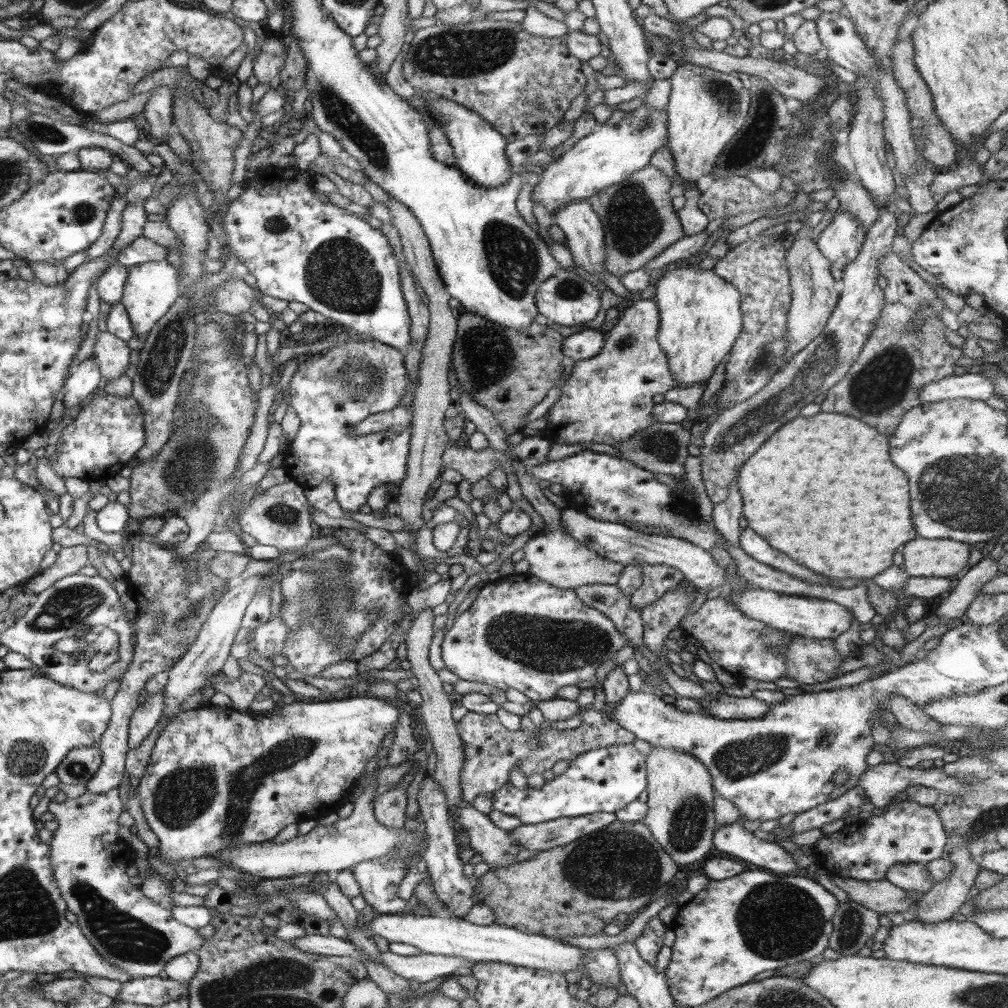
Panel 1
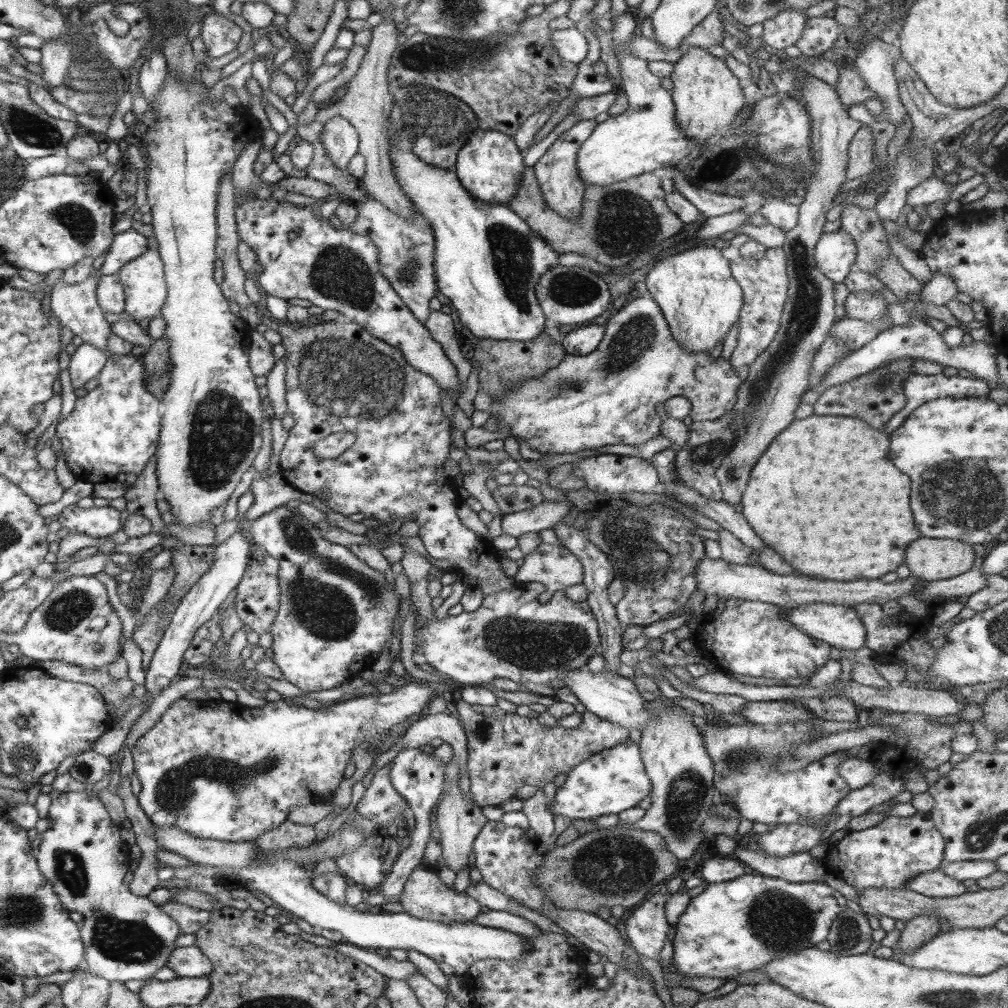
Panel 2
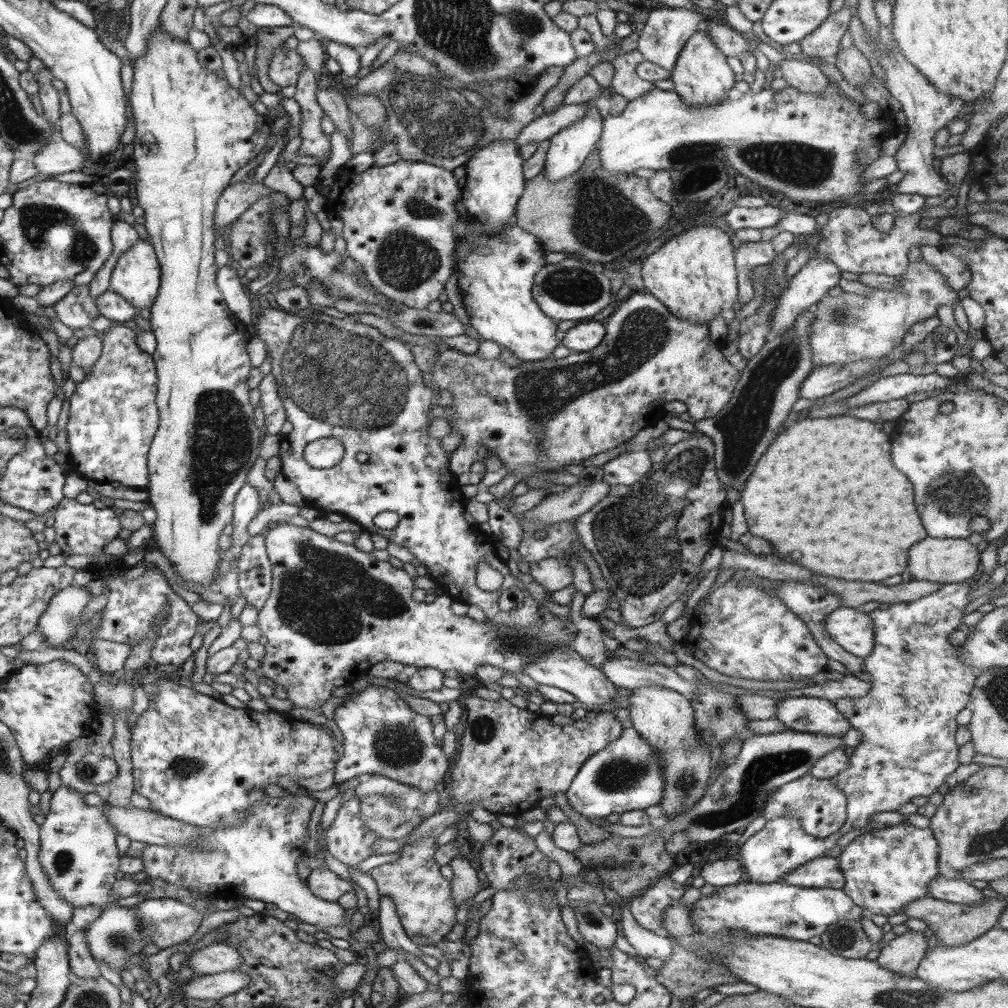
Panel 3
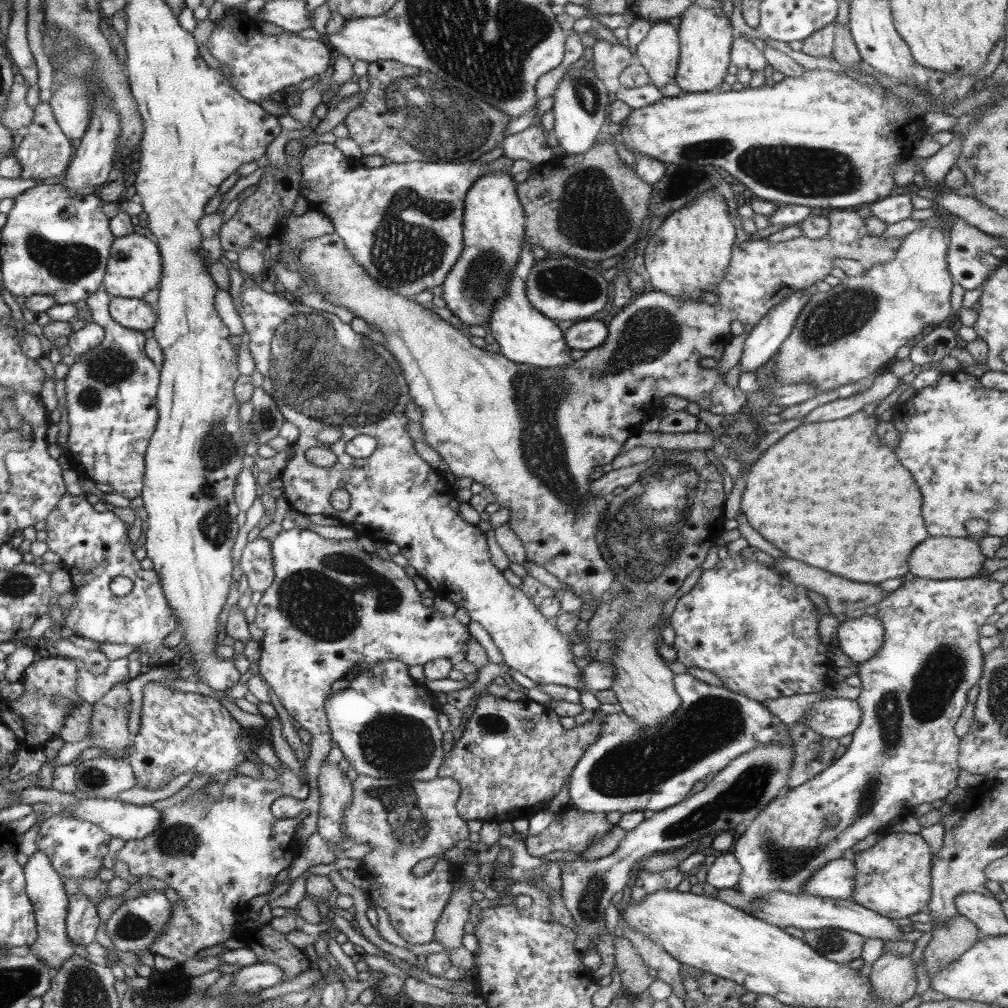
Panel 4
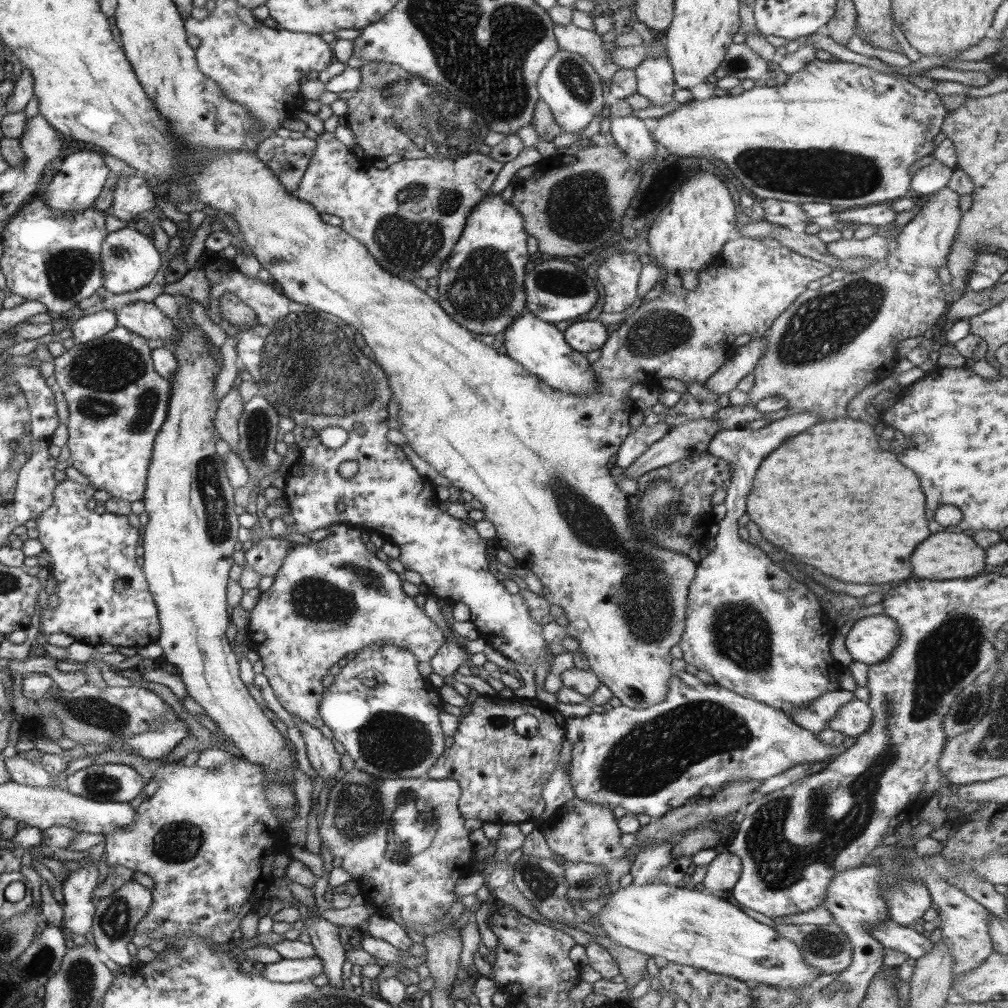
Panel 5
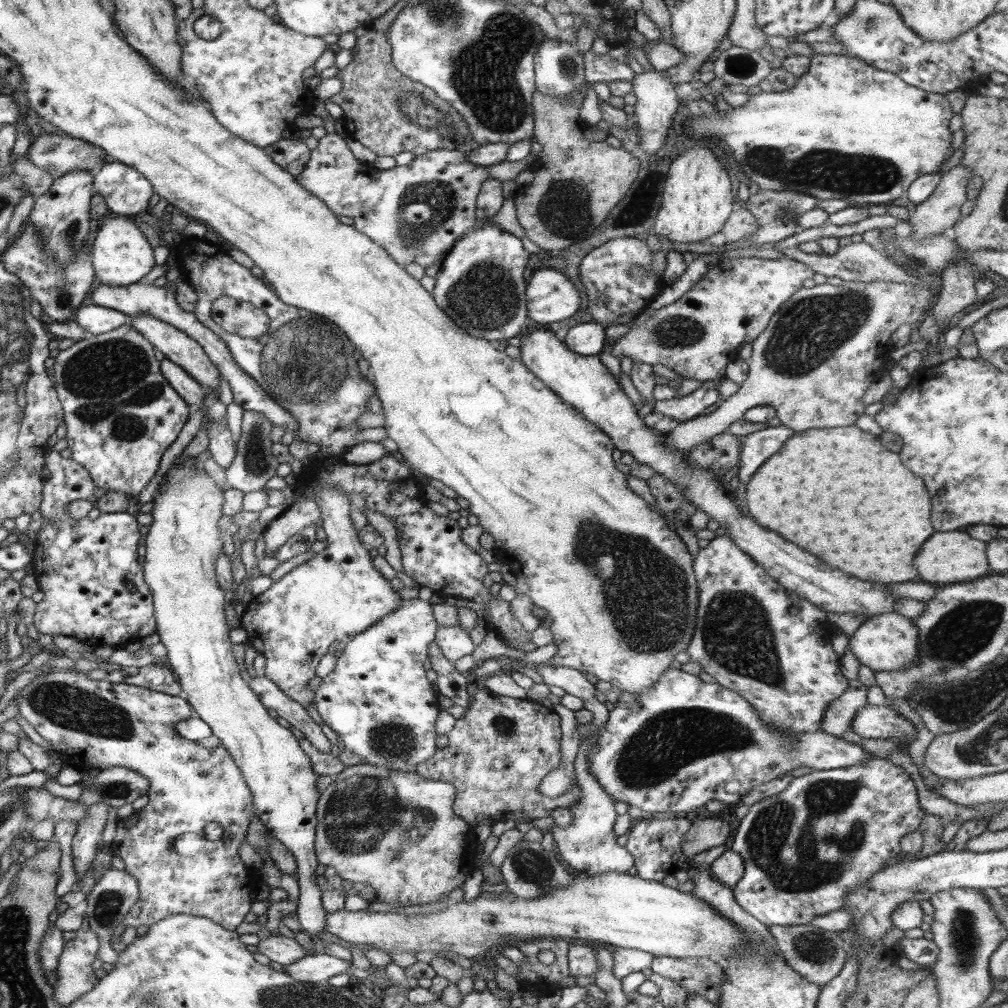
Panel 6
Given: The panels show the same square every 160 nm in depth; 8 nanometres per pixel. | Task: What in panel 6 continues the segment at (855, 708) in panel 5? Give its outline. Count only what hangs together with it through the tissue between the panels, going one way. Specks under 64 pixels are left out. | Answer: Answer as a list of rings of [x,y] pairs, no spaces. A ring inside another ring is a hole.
[[[862,706],[853,717],[851,731],[861,738],[896,738],[908,742],[916,739],[914,725],[889,706]]]

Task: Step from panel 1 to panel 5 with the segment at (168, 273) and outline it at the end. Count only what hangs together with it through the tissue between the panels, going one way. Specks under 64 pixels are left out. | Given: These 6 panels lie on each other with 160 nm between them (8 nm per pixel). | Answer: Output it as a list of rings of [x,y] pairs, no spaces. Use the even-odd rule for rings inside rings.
[[[122,228],[112,232],[105,239],[101,262],[104,273],[104,288],[109,294],[122,294],[148,286],[162,266],[162,256],[148,235],[135,229]]]

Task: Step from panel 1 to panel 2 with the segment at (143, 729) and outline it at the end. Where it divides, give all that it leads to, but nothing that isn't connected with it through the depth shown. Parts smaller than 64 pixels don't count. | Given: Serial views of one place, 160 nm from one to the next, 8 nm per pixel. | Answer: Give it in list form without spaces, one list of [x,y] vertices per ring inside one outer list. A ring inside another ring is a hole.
[[[247,491],[238,498],[238,517],[240,520],[236,531],[224,543],[215,547],[215,557],[214,561],[212,561],[212,567],[210,567],[208,573],[204,573],[200,577],[200,580],[192,588],[188,589],[185,597],[179,602],[179,606],[174,609],[167,627],[163,630],[162,638],[154,651],[148,669],[145,671],[144,686],[147,692],[151,694],[152,699],[156,698],[159,692],[162,692],[162,689],[170,686],[174,677],[181,673],[181,668],[184,664],[184,653],[190,646],[196,631],[217,614],[216,610],[220,608],[220,604],[228,598],[228,594],[234,588],[240,585],[252,548],[250,541],[246,539],[246,534],[244,533],[246,531],[245,515],[248,508],[254,504],[254,500],[255,497],[250,491]]]

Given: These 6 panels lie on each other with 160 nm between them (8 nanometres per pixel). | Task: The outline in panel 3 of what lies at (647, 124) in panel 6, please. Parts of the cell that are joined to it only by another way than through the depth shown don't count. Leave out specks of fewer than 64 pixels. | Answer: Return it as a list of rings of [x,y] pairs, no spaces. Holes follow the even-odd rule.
[[[660,6],[657,10],[648,10],[650,16],[646,20],[644,30],[639,34],[638,45],[635,48],[642,54],[647,61],[655,62],[671,70],[677,61],[680,51],[686,44],[686,41],[692,35],[698,33],[700,28],[704,28],[706,17],[696,10],[687,10],[686,8],[671,8]]]

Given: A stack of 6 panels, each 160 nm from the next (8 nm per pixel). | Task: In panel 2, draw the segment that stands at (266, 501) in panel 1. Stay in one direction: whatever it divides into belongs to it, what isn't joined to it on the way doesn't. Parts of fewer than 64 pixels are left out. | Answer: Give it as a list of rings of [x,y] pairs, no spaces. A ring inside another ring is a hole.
[[[280,506],[280,508],[274,508],[272,512],[256,518],[256,520],[249,520],[246,522],[246,527],[248,527],[248,532],[252,534],[252,540],[254,540],[256,545],[259,545],[264,549],[270,556],[278,560],[278,566],[280,566],[280,571],[278,571],[278,580],[280,580],[280,606],[278,614],[276,615],[276,620],[272,625],[270,630],[273,636],[272,643],[272,654],[274,654],[274,662],[278,664],[283,677],[298,686],[304,692],[316,692],[320,690],[332,690],[336,686],[340,686],[342,682],[346,682],[349,678],[354,678],[359,676],[359,671],[363,668],[370,668],[374,661],[378,658],[378,652],[386,645],[388,640],[391,640],[392,626],[394,626],[394,619],[398,617],[399,610],[399,599],[400,595],[396,594],[394,590],[390,587],[390,584],[385,579],[385,576],[376,570],[373,570],[359,560],[354,553],[350,551],[346,546],[332,543],[326,538],[320,535],[319,528],[314,525],[314,523],[309,519],[308,515],[301,515],[294,510],[294,508],[288,508],[288,506]]]

